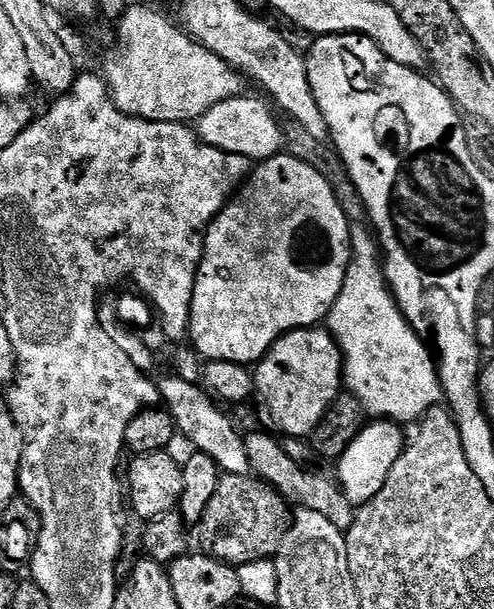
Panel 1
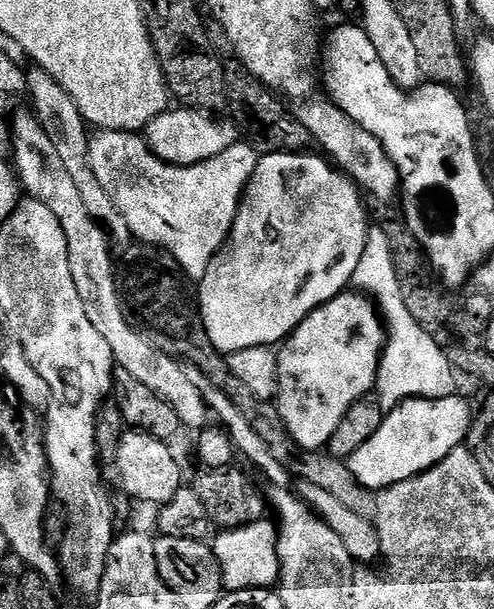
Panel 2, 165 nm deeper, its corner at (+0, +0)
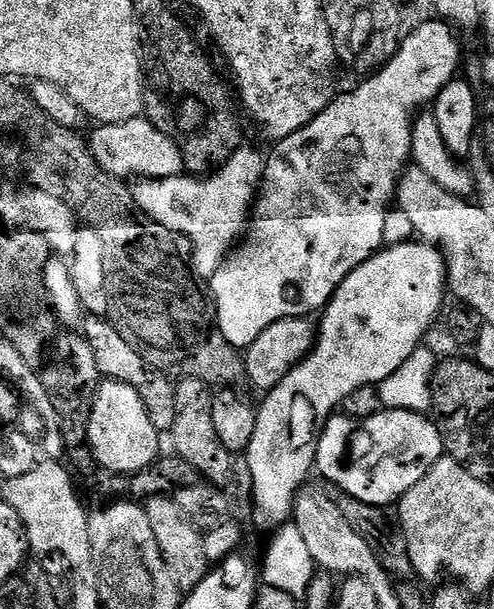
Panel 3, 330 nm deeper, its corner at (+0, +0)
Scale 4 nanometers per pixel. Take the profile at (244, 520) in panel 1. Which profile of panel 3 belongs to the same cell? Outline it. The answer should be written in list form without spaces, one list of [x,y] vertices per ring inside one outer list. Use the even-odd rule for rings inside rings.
[[[201,380],[179,381],[180,385],[174,388],[174,426],[170,433],[170,439],[174,447],[175,455],[184,459],[186,463],[196,470],[207,483],[213,486],[224,486],[233,479],[232,462],[233,453],[224,449],[218,442],[218,436],[214,434],[214,420],[212,418],[212,397],[209,385]]]

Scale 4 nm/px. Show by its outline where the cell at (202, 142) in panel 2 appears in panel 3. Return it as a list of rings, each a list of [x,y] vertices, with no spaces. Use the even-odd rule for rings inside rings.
[[[137,118],[118,122],[117,124],[101,124],[93,127],[90,135],[90,147],[98,166],[111,176],[143,178],[145,180],[161,180],[171,176],[179,176],[185,171],[184,159],[180,147],[162,130],[158,130],[146,118]]]

